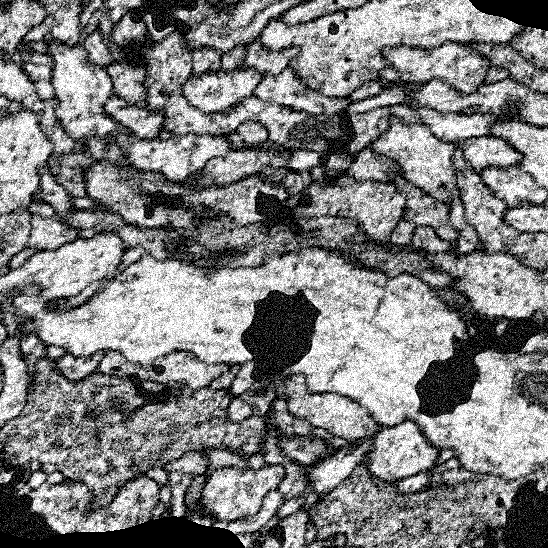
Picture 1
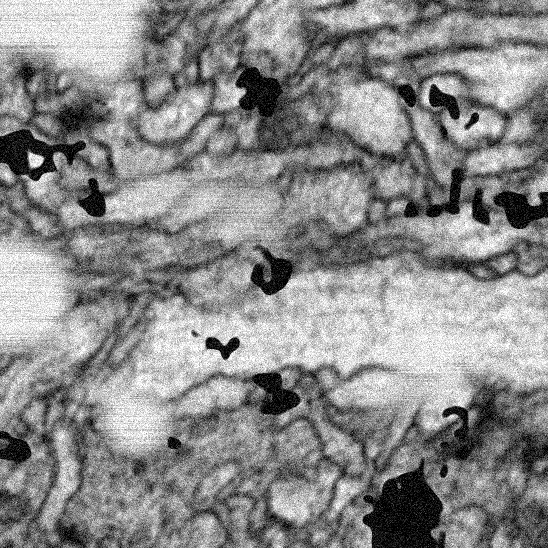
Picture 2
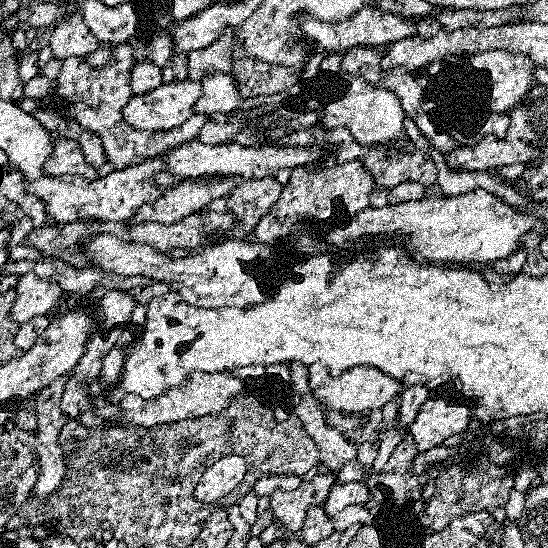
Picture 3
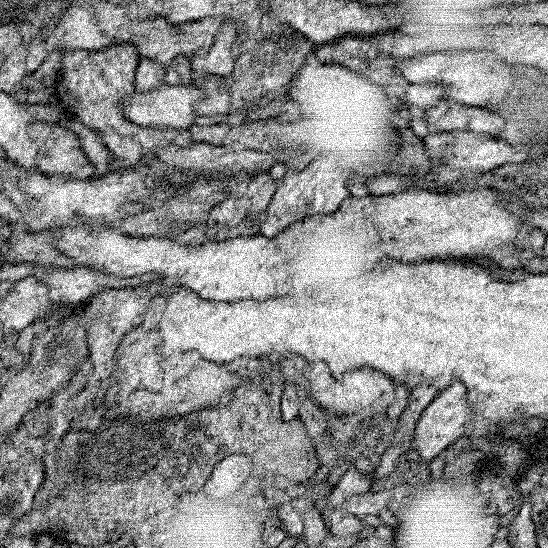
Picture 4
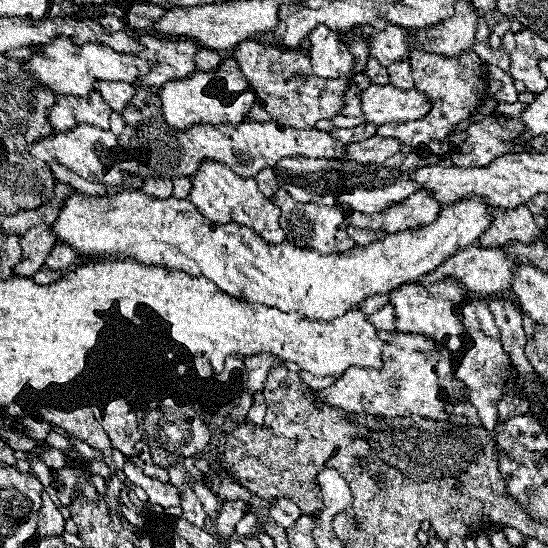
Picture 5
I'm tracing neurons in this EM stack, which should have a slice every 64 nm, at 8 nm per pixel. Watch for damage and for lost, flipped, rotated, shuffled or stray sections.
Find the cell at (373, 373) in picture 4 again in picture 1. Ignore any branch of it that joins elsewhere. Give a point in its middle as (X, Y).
(336, 414)

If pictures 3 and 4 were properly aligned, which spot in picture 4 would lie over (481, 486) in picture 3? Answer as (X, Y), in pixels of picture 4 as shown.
(493, 488)

